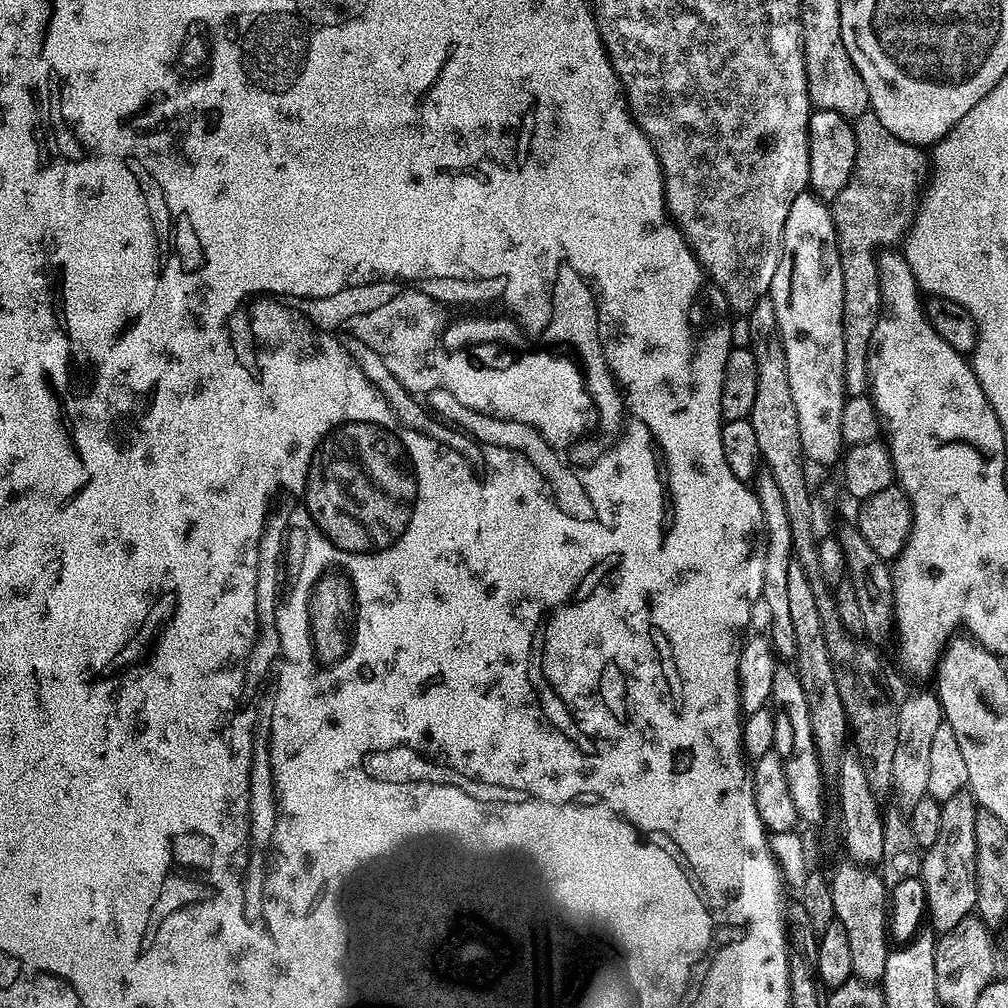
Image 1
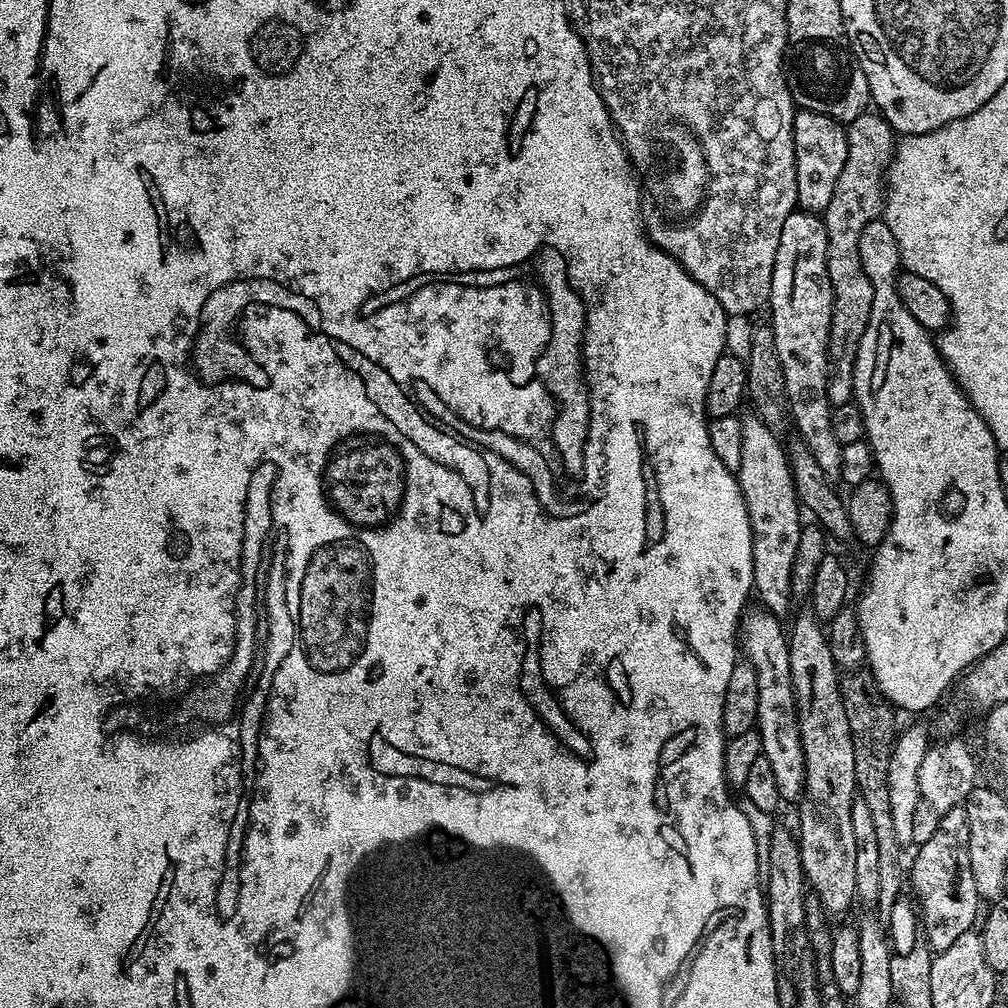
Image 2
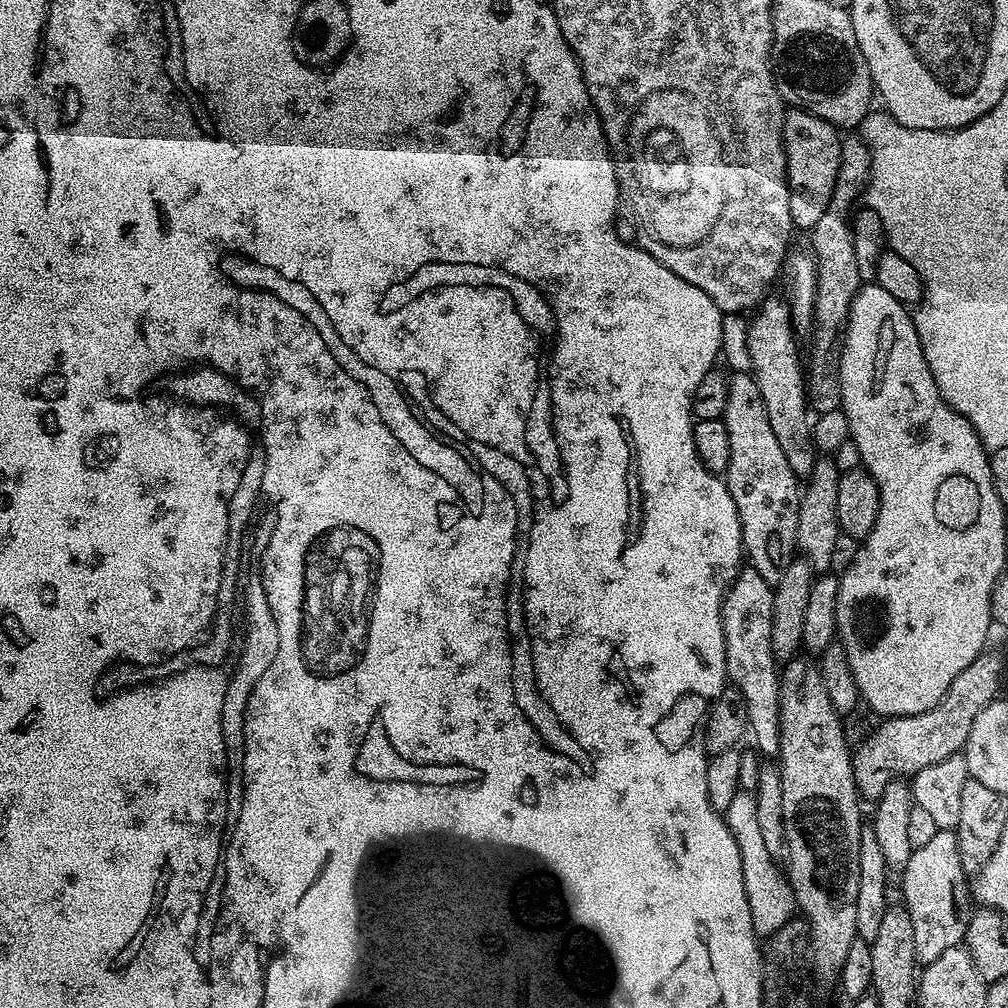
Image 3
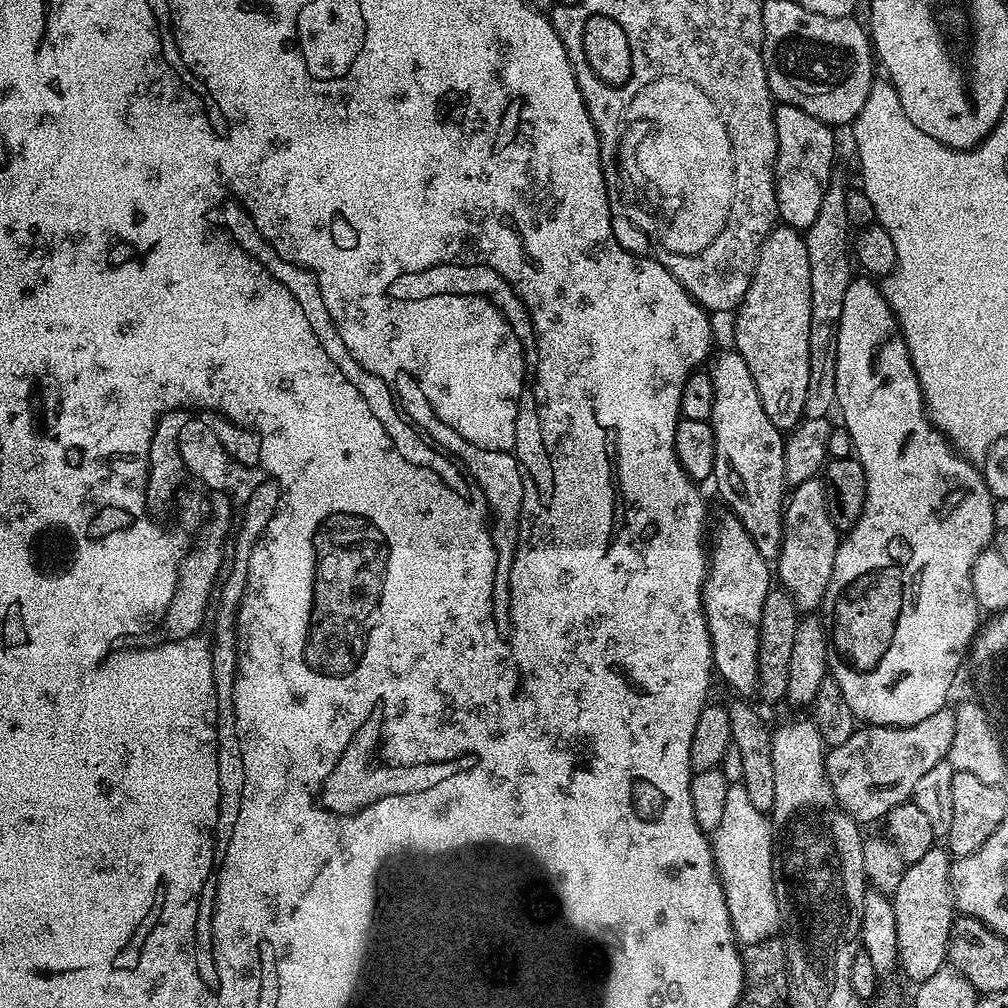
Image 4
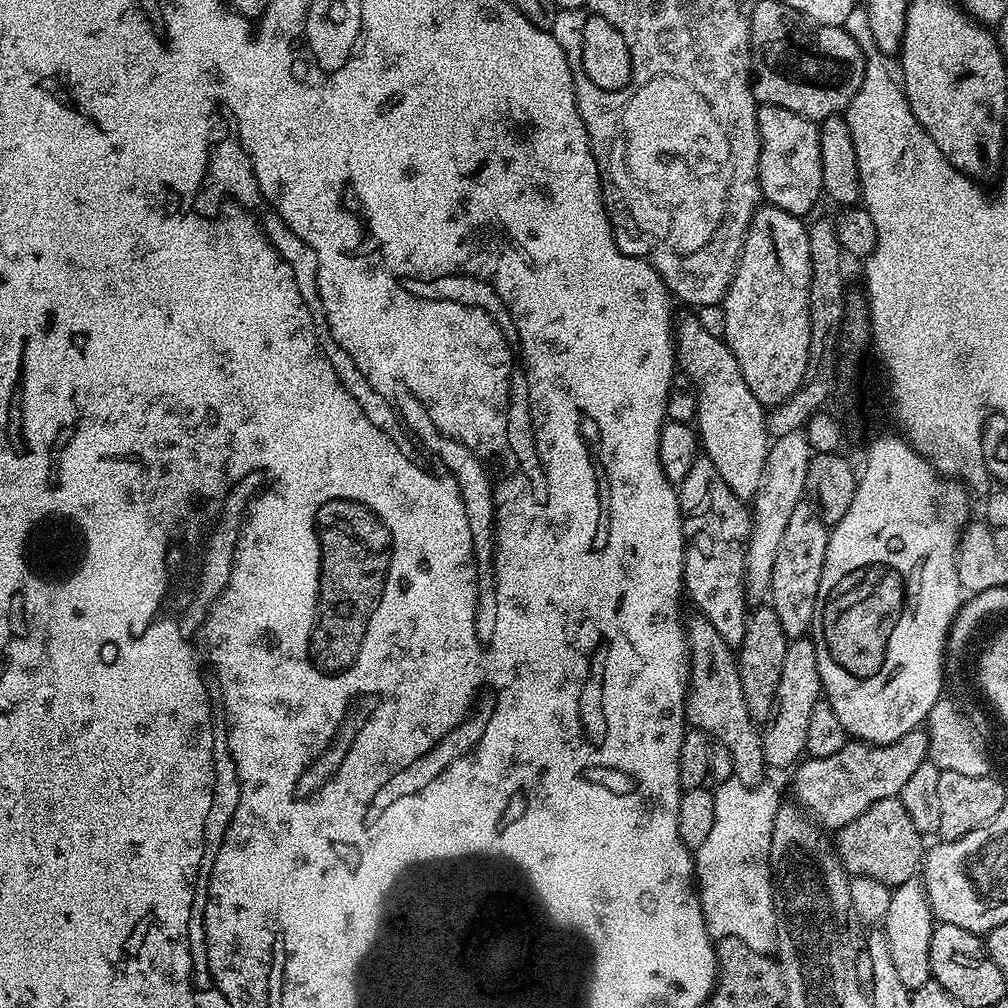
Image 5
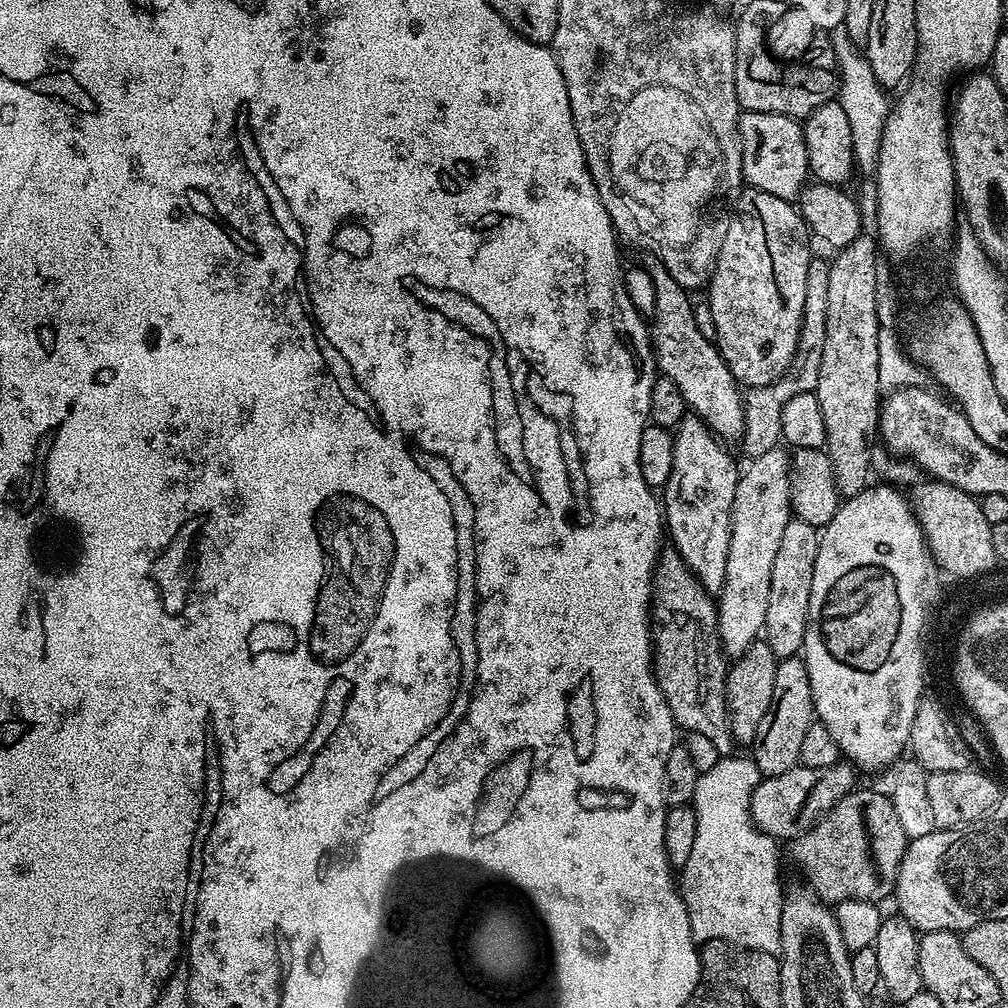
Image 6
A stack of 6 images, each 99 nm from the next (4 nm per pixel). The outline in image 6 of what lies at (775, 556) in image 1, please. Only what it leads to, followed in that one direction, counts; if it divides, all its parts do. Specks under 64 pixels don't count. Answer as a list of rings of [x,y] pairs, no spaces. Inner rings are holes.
[[[663,266],[652,272],[652,284],[656,287],[656,304],[660,307],[660,324],[652,324],[650,335],[652,350],[656,353],[659,375],[670,378],[682,390],[689,409],[721,441],[739,441],[744,435],[744,397],[741,385],[736,383],[730,366],[722,358],[720,349],[709,334],[698,331],[698,309],[692,305],[689,289],[678,286]]]

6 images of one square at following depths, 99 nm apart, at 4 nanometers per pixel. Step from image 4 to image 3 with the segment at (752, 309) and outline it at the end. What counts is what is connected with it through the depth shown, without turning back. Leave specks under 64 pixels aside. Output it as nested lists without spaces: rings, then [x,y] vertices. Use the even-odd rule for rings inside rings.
[[[765,299],[755,309],[756,317],[748,328],[748,360],[752,363],[750,372],[758,382],[758,390],[762,390],[762,402],[766,402],[766,414],[786,463],[797,478],[807,478],[812,475],[816,465],[818,449],[812,443],[813,425],[810,423],[806,391],[806,368],[803,363],[800,365],[800,348],[796,345],[798,333],[792,327],[787,299],[772,299]]]

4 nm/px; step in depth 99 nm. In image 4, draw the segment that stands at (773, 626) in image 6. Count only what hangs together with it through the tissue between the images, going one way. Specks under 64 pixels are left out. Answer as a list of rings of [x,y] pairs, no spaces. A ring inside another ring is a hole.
[[[817,478],[795,485],[786,496],[784,541],[780,556],[774,561],[774,572],[801,614],[815,613],[823,605],[830,574],[834,574],[834,554],[838,554],[842,539],[840,529],[834,526],[834,518],[830,518],[829,491],[827,483]]]

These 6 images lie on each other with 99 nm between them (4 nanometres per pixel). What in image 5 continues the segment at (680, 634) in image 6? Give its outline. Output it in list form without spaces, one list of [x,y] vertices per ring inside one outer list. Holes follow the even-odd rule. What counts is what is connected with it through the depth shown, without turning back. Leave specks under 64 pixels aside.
[[[696,618],[686,628],[690,649],[690,675],[688,677],[688,699],[686,720],[693,728],[701,728],[717,745],[728,751],[732,759],[735,779],[746,786],[757,788],[765,783],[766,765],[762,742],[764,737],[750,710],[746,710],[746,698],[742,698],[742,678],[737,653],[733,645],[727,644],[703,618]]]

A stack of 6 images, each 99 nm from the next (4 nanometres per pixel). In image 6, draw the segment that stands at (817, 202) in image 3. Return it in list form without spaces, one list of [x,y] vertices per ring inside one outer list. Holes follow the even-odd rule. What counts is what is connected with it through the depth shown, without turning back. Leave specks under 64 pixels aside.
[[[741,111],[738,134],[742,146],[742,174],[744,180],[753,188],[762,190],[766,194],[774,194],[774,198],[782,198],[789,202],[795,201],[799,197],[800,191],[806,187],[810,180],[803,123],[794,116]]]

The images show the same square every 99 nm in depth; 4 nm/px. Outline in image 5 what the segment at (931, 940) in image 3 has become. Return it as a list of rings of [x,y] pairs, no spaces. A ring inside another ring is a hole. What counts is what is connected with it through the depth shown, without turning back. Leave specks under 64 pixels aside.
[[[913,878],[895,885],[890,898],[890,910],[886,910],[882,921],[882,931],[886,934],[886,940],[890,942],[890,954],[893,955],[896,971],[909,990],[926,986],[926,982],[932,979],[930,942],[933,927],[932,906],[923,883]]]

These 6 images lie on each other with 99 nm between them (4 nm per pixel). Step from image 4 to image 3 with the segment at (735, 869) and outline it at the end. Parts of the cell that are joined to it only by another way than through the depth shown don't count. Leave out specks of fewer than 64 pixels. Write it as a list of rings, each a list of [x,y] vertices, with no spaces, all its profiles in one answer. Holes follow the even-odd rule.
[[[736,792],[726,813],[728,829],[734,834],[738,842],[738,850],[742,854],[742,878],[746,886],[746,898],[750,902],[750,918],[754,922],[757,937],[772,936],[786,922],[793,919],[797,911],[796,899],[792,896],[792,888],[785,877],[776,869],[777,857],[766,850],[764,839],[758,827],[758,806],[756,797],[751,792]]]

